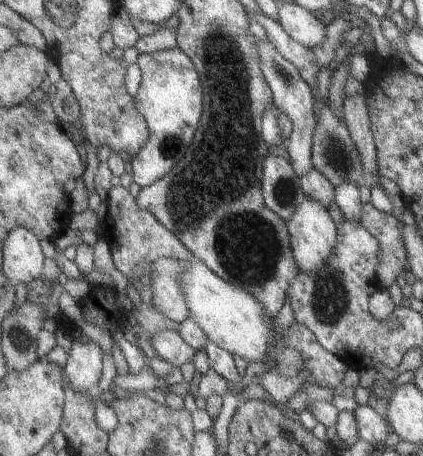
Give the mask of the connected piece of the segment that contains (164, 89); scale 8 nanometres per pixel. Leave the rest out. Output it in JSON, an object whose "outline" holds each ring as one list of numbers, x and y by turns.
{"outline":[[179,47,155,53,140,53,136,62,142,72,140,89,134,96,138,112,148,126,148,140,130,160,134,189,145,188,167,176,184,157,198,128,203,110,201,81,192,60]]}

